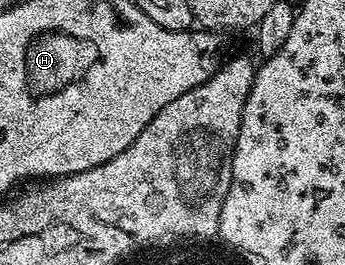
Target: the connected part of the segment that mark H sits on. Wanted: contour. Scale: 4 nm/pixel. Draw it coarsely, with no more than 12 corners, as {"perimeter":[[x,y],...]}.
{"perimeter":[[36,30],[24,46],[28,106],[88,82],[96,38]]}

